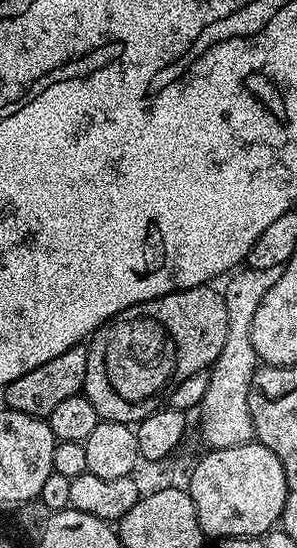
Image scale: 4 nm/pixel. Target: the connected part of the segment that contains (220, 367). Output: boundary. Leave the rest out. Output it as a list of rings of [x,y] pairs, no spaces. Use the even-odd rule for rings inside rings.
[[[227,327],[227,341],[223,341],[223,353],[213,362],[209,371],[207,393],[203,393],[203,401],[199,408],[201,435],[205,438],[206,448],[231,449],[235,445],[254,442],[251,409],[247,405],[247,397],[251,377],[256,373],[258,366],[255,345],[249,347],[249,363],[243,363],[237,345],[233,345],[233,327]],[[241,365],[249,365],[249,369],[241,369]]]

